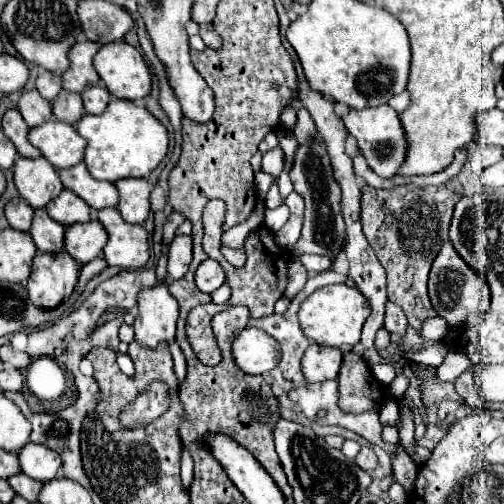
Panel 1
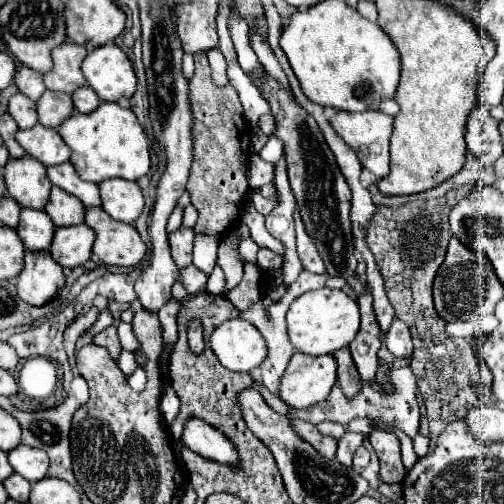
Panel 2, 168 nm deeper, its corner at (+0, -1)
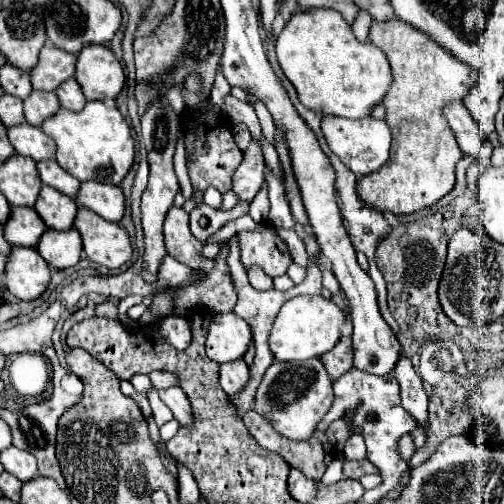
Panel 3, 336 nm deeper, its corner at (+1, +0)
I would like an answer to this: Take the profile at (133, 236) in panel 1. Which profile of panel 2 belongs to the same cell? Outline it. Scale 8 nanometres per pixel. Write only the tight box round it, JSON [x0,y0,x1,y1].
[85,207,145,267]

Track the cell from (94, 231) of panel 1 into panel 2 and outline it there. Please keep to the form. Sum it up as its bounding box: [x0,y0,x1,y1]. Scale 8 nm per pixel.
[49,225,95,269]

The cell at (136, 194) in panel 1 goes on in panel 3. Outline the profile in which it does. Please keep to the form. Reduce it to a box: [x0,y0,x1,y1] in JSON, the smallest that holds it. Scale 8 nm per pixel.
[76,182,126,222]

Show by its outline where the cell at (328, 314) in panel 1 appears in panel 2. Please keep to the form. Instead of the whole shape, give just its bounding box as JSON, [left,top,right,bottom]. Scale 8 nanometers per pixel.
[287,289,359,355]

